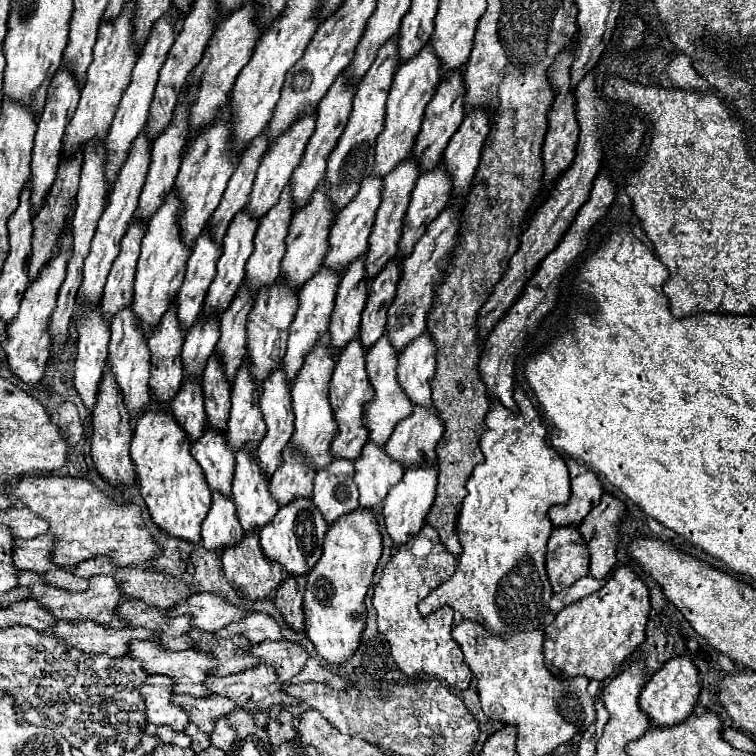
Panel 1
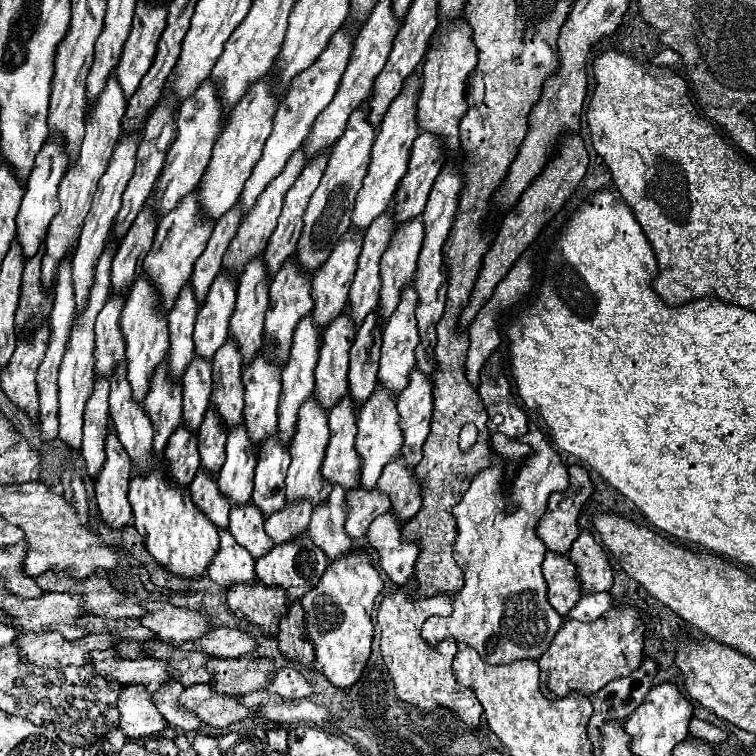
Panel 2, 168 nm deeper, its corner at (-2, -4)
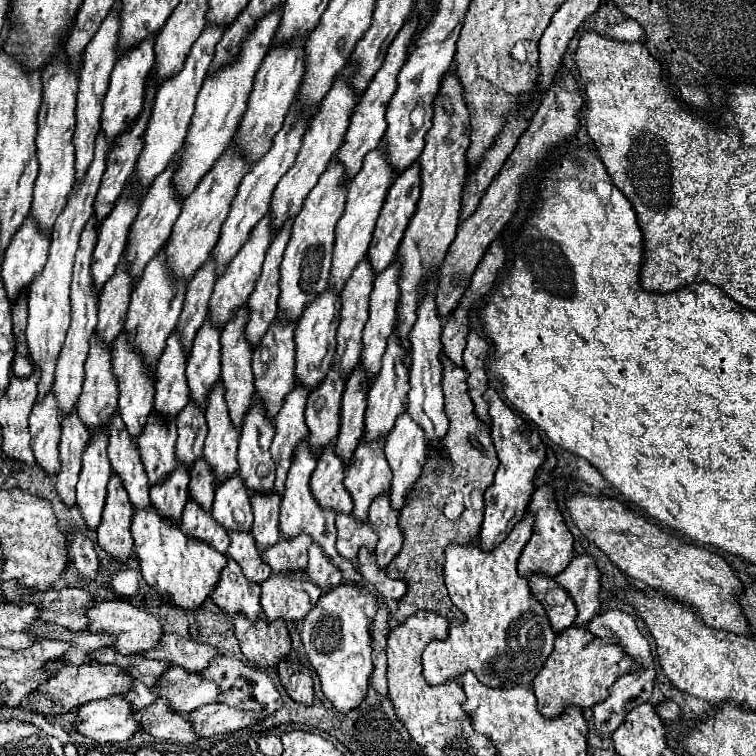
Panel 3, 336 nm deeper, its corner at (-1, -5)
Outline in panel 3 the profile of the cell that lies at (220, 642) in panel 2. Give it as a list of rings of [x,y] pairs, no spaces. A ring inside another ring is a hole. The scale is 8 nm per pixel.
[[[163,635],[161,647],[155,647],[153,651],[145,651],[143,655],[149,659],[181,665],[187,671],[205,671],[219,653],[217,647],[207,643],[185,639],[179,635]]]

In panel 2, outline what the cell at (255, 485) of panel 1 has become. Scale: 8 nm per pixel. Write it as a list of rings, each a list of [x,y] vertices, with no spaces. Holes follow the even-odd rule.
[[[252,504],[232,506],[228,530],[234,540],[238,540],[238,544],[250,552],[254,560],[262,558],[262,554],[268,554],[274,548],[274,542],[270,542],[264,532],[264,516]]]

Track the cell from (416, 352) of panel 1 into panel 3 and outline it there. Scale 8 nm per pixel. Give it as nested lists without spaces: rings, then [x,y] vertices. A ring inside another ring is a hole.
[[[403,411],[397,417],[395,427],[385,443],[385,457],[389,459],[389,465],[393,469],[391,503],[397,511],[403,507],[409,489],[413,489],[413,483],[421,475],[425,455],[425,431],[413,421],[413,417],[407,411]]]

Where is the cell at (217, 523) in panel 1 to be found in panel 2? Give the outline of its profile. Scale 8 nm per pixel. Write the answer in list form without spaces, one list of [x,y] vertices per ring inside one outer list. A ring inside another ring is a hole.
[[[218,530],[220,534],[220,550],[214,556],[212,564],[208,566],[208,576],[228,590],[228,586],[234,584],[254,584],[256,572],[254,572],[254,558],[238,546],[234,536],[228,530]]]

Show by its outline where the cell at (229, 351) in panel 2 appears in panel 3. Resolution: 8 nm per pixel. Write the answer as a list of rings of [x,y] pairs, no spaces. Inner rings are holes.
[[[219,379],[211,393],[209,393],[209,403],[207,403],[207,425],[209,425],[209,435],[205,439],[205,449],[203,457],[209,465],[213,465],[213,473],[217,475],[217,483],[225,481],[229,475],[237,471],[237,445],[241,431],[233,425],[229,417],[229,409],[225,403],[225,385]]]

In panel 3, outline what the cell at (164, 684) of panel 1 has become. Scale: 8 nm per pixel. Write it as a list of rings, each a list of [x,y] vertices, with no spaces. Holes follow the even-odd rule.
[[[123,695],[85,703],[77,711],[79,721],[75,727],[101,745],[129,741],[141,729],[141,723],[133,717],[131,703]]]

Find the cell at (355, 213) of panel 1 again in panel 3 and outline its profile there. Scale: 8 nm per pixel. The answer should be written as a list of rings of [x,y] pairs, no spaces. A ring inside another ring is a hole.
[[[327,287],[321,295],[317,295],[315,301],[307,303],[307,307],[297,323],[297,329],[295,329],[295,349],[297,349],[295,377],[309,389],[317,387],[317,383],[321,381],[321,377],[327,375],[327,371],[333,363],[339,315],[341,315],[341,295],[337,291],[333,291],[333,287]]]

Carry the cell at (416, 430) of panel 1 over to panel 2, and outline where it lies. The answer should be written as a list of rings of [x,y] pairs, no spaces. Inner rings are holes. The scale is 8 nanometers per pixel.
[[[402,456],[398,460],[390,462],[382,470],[382,476],[380,476],[376,488],[390,498],[392,512],[398,516],[400,524],[414,518],[414,514],[422,506],[420,486],[418,486],[418,482],[414,482],[412,470],[404,466]]]

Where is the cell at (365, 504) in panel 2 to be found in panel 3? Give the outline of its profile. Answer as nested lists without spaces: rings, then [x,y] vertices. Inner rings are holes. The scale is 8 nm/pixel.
[[[337,513],[337,553],[347,559],[355,559],[359,547],[367,547],[369,551],[377,545],[377,531],[365,519],[355,519],[353,513]]]

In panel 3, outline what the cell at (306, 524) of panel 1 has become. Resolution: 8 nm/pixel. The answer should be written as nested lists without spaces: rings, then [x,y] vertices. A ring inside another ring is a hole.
[[[307,569],[271,573],[261,583],[261,607],[269,621],[299,621],[317,603],[321,589],[309,579]]]

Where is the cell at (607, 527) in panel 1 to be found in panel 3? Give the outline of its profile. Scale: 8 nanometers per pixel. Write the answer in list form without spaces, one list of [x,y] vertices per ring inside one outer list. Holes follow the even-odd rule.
[[[587,553],[577,555],[555,579],[561,587],[569,591],[569,595],[577,605],[577,611],[579,611],[577,625],[589,623],[589,619],[597,615],[597,611],[601,611],[599,579],[601,579],[599,567],[593,555],[587,555]]]

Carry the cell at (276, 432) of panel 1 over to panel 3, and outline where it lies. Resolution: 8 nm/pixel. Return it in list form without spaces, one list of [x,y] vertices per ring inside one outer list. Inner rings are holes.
[[[275,489],[263,495],[261,493],[251,495],[251,507],[255,515],[251,533],[261,551],[277,543],[277,537],[281,537],[279,535],[279,505],[281,505],[281,495]]]

